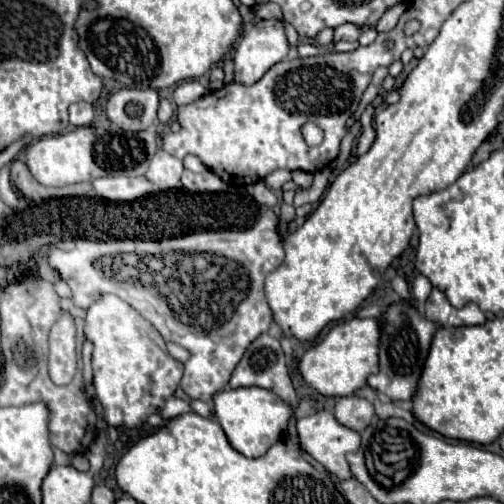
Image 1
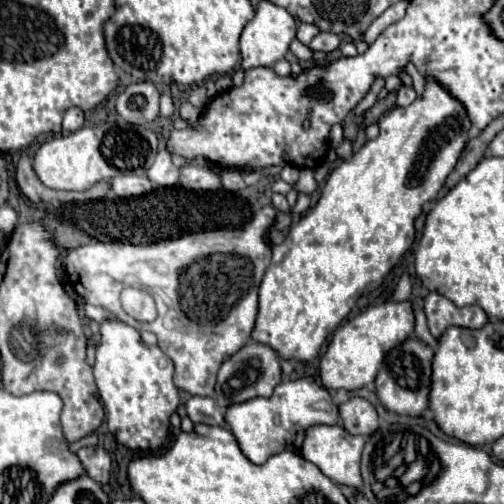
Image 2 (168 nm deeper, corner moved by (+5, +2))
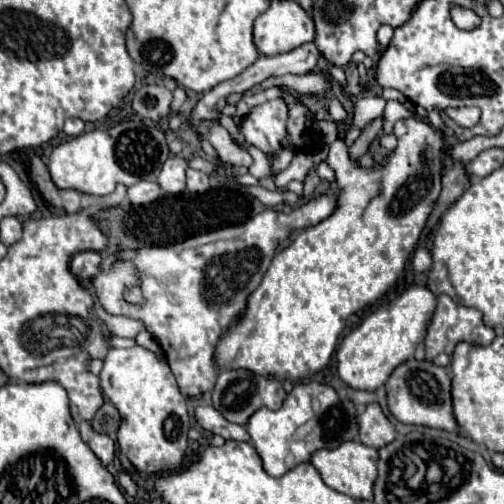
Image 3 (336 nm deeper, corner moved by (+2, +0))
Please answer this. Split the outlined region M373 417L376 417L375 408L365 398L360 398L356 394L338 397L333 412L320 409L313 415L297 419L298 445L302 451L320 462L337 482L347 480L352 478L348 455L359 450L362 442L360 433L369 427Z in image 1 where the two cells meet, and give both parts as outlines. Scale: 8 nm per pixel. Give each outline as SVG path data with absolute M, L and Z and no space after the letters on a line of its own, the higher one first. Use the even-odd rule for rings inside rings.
M356 394L336 398L333 413L340 424L358 433L363 433L376 417L373 404Z
M320 409L313 415L307 415L301 419L297 419L297 434L299 435L299 444L302 451L307 452L314 460L320 462L330 476L335 478L337 482L352 478L350 466L348 464L348 455L352 455L359 450L361 446L360 433L354 432L351 428L347 428L335 419L332 411Z

